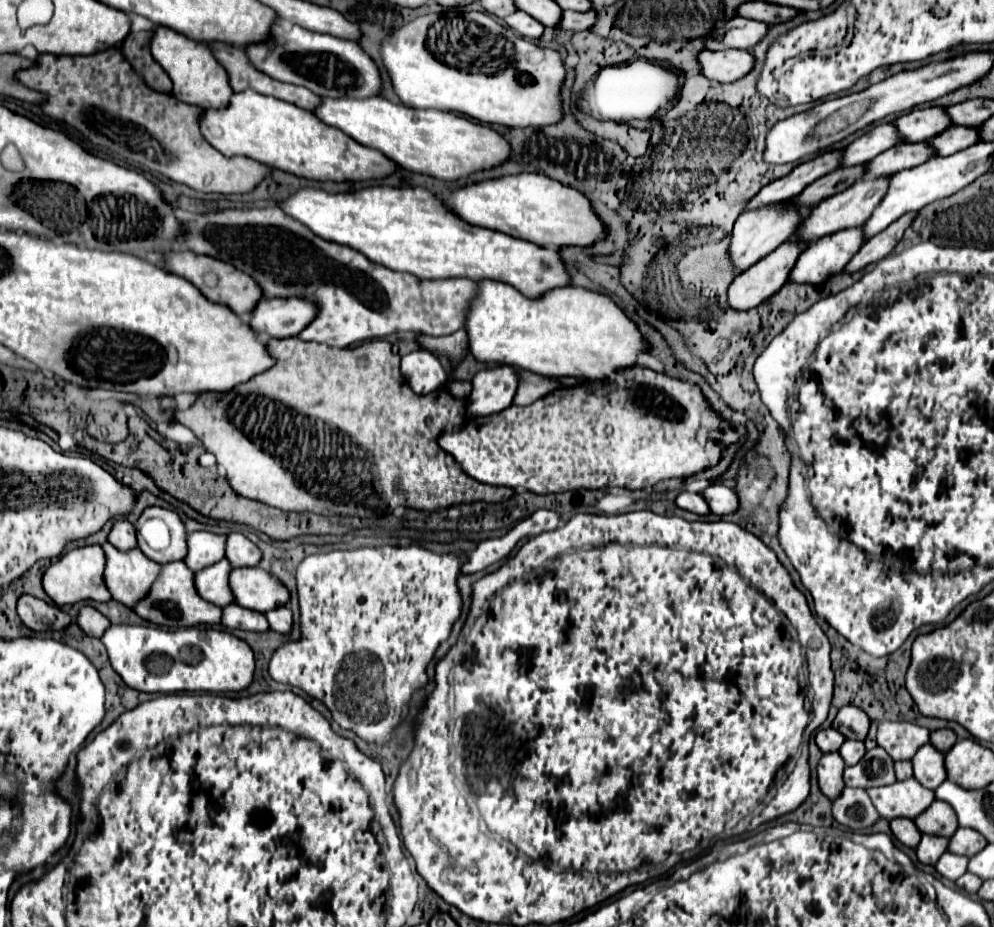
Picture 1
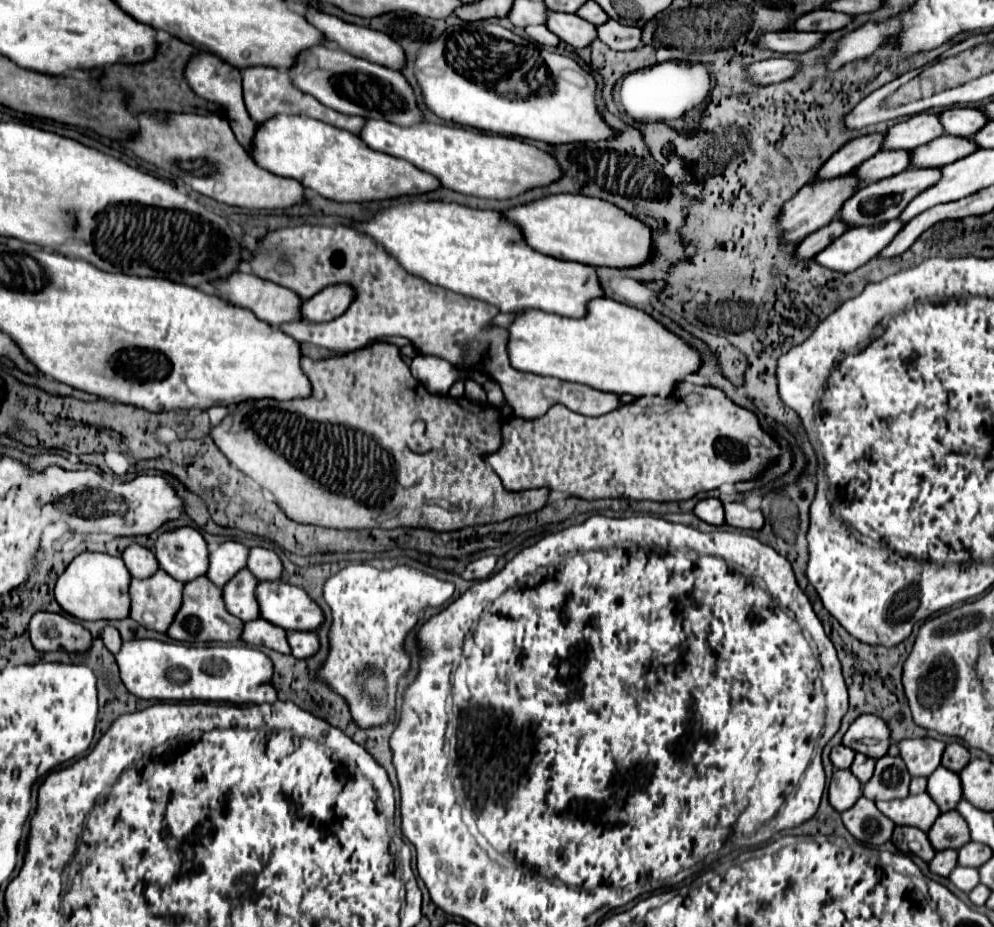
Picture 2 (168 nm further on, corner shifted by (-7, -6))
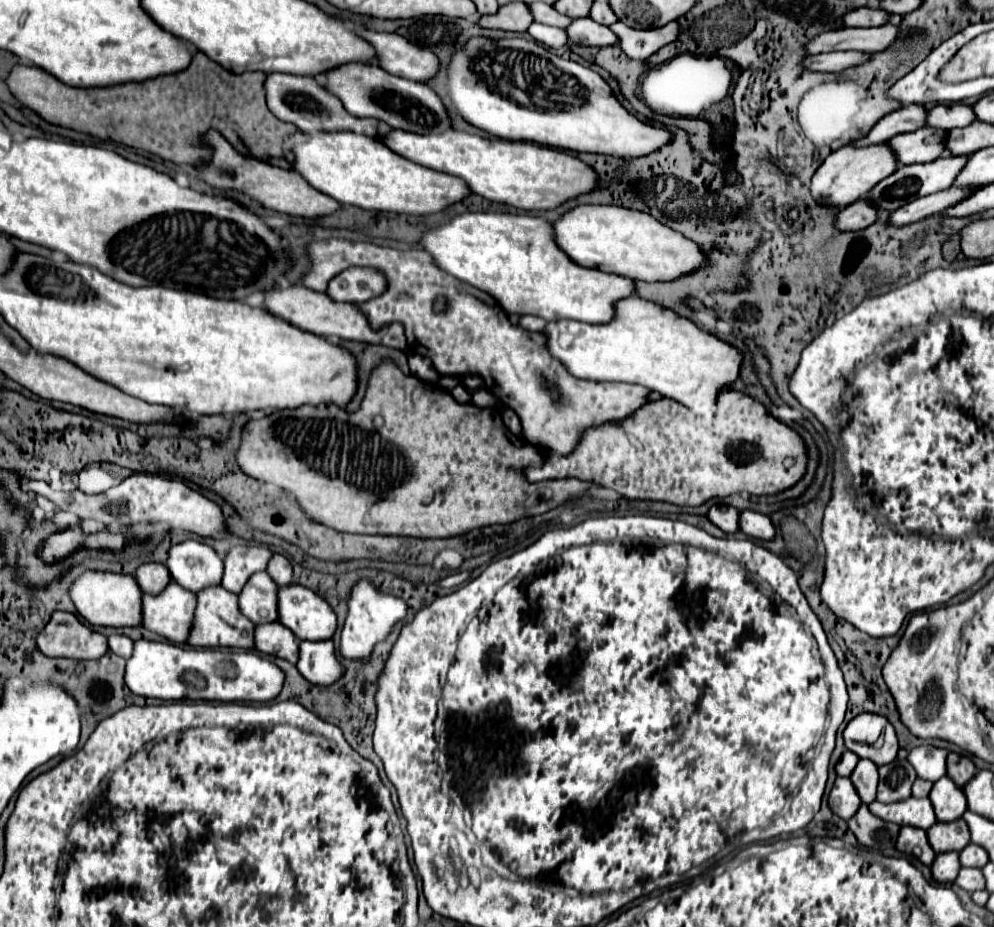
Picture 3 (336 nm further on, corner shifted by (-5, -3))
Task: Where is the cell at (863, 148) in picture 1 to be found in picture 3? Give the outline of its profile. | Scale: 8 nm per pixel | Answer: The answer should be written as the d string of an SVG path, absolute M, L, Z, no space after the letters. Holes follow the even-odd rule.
M943 103L937 105L929 111L927 125L929 127L939 127L939 129L955 129L955 127L965 127L975 121L971 105L965 103Z

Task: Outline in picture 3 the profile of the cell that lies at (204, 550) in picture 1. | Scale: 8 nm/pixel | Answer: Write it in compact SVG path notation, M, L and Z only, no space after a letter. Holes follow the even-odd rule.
M233 547L225 557L225 575L221 585L231 593L239 593L253 573L265 571L269 557L273 557L273 553L267 547Z

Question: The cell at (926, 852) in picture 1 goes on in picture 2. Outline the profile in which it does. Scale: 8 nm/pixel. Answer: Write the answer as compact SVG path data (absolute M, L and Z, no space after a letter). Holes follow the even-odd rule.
M957 850L937 852L937 854L933 856L933 860L929 862L931 872L933 872L933 874L939 874L939 876L949 876L955 866L957 866Z

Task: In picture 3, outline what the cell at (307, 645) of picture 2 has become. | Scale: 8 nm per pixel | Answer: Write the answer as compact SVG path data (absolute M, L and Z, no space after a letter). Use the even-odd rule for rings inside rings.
M301 641L299 643L299 663L301 675L321 687L337 683L345 675L345 667L335 657L333 641Z

